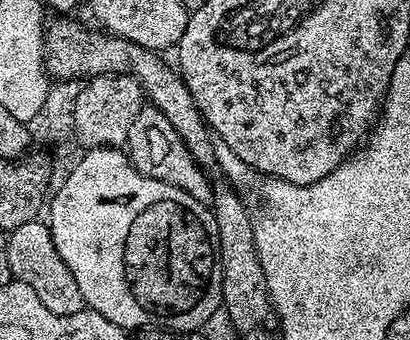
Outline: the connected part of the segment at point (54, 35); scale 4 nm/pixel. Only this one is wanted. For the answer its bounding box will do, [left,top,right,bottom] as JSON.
[45,16,219,172]

